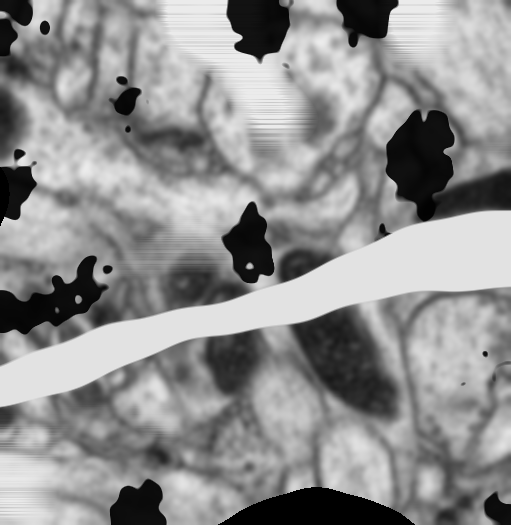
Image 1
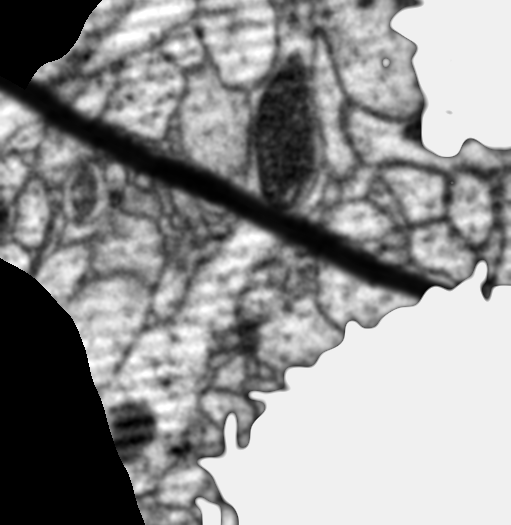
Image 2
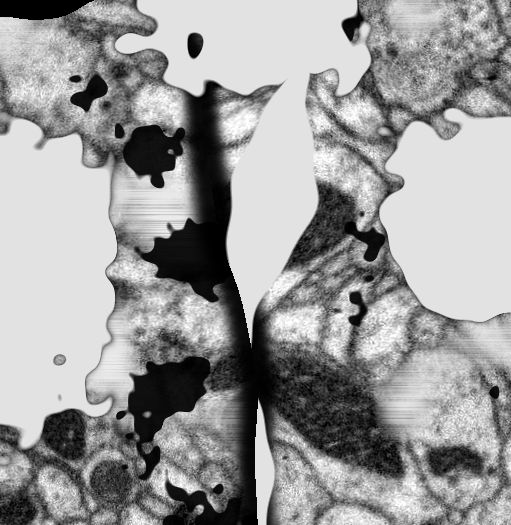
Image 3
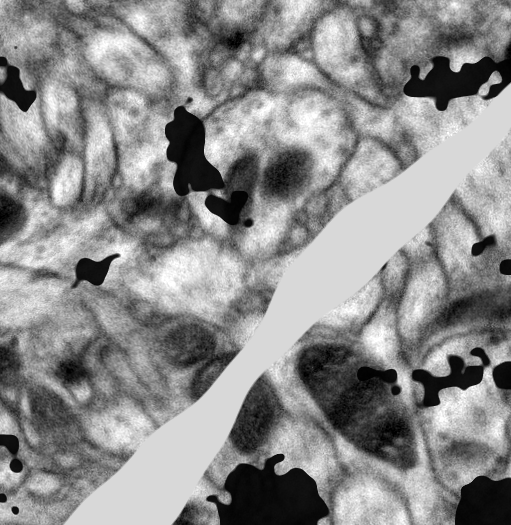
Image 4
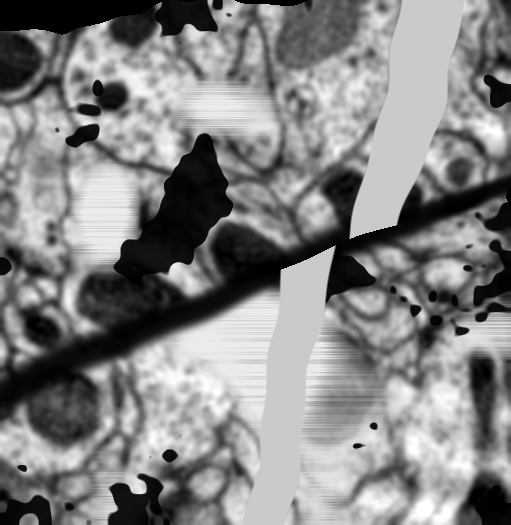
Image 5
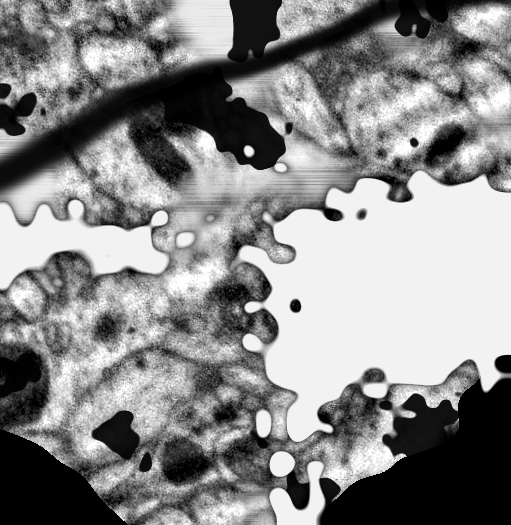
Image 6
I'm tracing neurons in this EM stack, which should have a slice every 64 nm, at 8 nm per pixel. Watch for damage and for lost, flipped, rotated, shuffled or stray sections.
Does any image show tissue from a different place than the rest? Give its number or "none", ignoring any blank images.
5

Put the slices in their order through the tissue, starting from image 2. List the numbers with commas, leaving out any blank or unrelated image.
2, 1, 4, 6, 3

